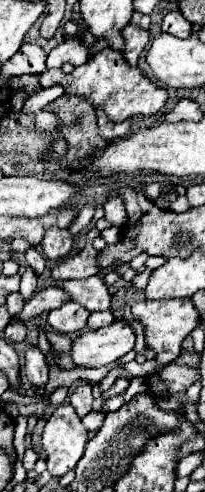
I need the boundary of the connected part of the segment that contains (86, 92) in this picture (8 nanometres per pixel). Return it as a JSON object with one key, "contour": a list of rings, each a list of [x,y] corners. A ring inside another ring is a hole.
{"contour":[[[102,50],[94,54],[86,64],[74,68],[72,74],[64,74],[62,70],[46,70],[38,74],[38,84],[42,88],[62,84],[66,92],[74,92],[78,96],[84,96],[92,106],[100,106],[110,120],[122,122],[132,116],[150,116],[150,114],[160,114],[162,106],[168,100],[168,92],[156,84],[152,84],[140,68],[134,68],[126,62],[124,54],[118,50]]]}

